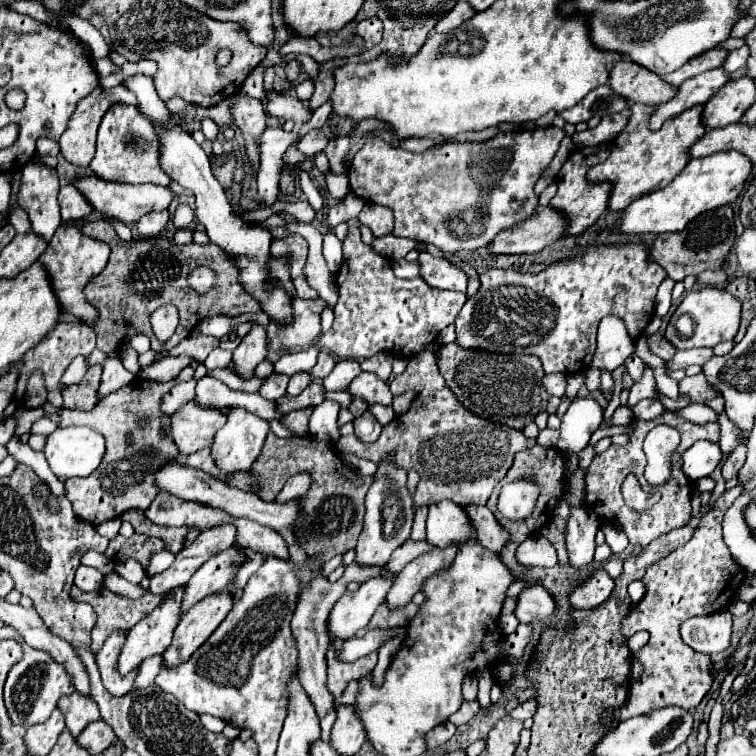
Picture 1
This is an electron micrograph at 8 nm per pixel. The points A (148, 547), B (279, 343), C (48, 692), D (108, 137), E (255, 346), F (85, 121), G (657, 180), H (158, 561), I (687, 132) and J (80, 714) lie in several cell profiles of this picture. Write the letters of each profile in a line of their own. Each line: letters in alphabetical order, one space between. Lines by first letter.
A
B
C
D
E
F
G I
H
J

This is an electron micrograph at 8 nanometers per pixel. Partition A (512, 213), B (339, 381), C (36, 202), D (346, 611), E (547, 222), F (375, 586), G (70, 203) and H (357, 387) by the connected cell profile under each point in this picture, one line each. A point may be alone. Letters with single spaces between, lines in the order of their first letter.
A
B
C
D F
E
G
H

